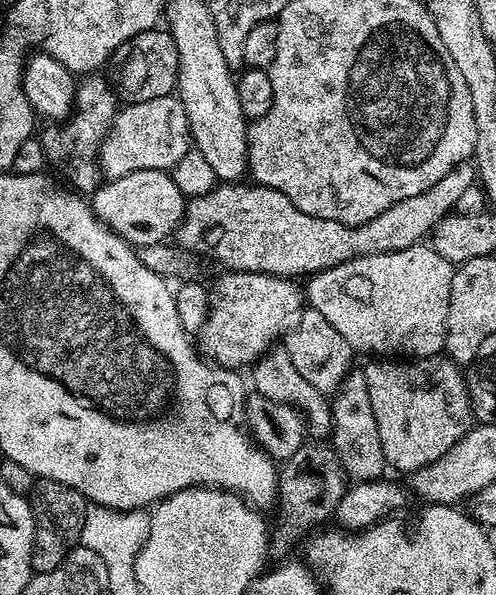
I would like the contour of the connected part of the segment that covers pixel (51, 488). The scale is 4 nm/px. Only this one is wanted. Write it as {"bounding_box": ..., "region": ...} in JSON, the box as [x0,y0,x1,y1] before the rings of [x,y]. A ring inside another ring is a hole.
{"bounding_box":[29,479,89,572],"region":[[[53,479],[36,480],[29,494],[31,514],[35,524],[33,547],[31,548],[31,567],[34,572],[53,571],[57,563],[69,555],[71,549],[80,544],[82,523],[89,506],[87,498],[82,497],[73,487],[57,483]]]}

